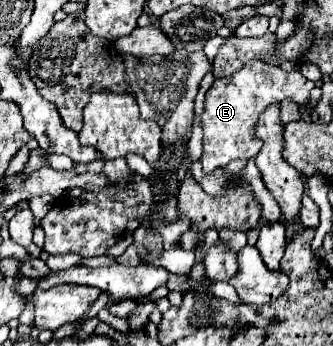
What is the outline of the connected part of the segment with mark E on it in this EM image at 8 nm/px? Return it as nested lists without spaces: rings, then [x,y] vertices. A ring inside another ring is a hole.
[[[250,62],[236,74],[214,80],[214,84],[206,90],[204,112],[200,116],[204,130],[204,152],[200,162],[204,172],[210,174],[212,170],[222,168],[236,158],[254,158],[262,148],[262,142],[252,136],[258,114],[268,104],[282,102],[284,98],[292,98],[302,106],[308,102],[312,88],[314,82],[306,80],[300,72],[284,72],[280,66],[266,62]]]

